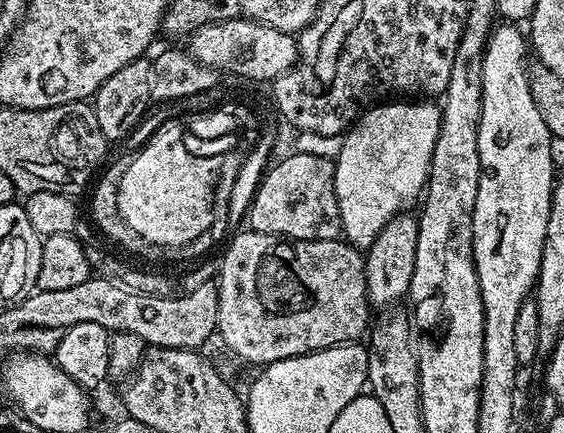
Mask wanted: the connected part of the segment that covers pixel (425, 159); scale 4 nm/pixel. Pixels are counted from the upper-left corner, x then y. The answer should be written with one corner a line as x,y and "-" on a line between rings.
383,101
368,111
363,111
356,122
345,132
342,140
342,148
338,158
334,160
334,188
336,199
340,205
340,221
342,222
342,235
352,246
359,249
369,249
374,244
374,238
392,221
394,216
401,215
411,210
410,206
419,202
420,196
425,192
426,183
430,180
430,166
432,165
432,153
436,149
436,139
442,125
442,108
434,101

